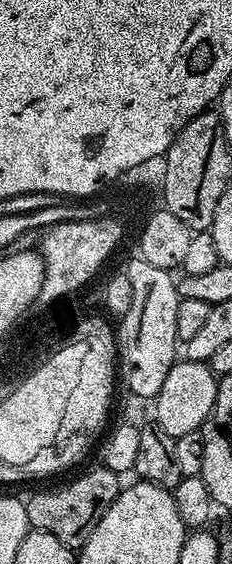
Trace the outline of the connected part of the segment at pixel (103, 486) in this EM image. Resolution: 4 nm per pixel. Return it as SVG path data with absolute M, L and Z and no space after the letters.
M102 464L96 466L96 470L85 471L80 478L75 478L56 490L39 490L31 499L26 499L28 523L36 530L49 532L49 536L57 536L61 544L81 548L121 489L120 475L114 474Z

